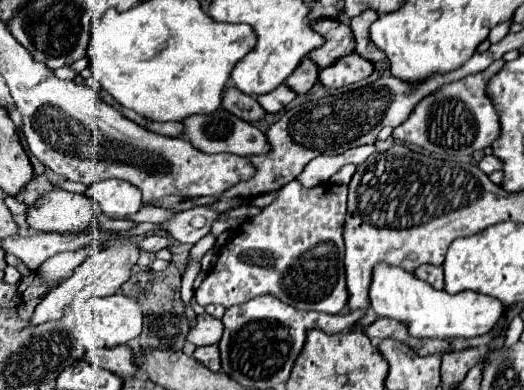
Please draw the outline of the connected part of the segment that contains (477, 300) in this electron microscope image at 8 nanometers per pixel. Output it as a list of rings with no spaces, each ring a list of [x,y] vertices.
[[[384,262],[376,264],[372,270],[368,298],[370,308],[378,316],[406,322],[408,332],[416,338],[474,338],[488,334],[504,316],[504,306],[496,298],[476,292],[448,294],[444,290],[434,290],[430,284],[418,280],[414,274]]]

